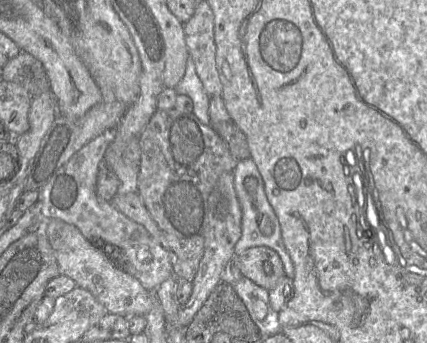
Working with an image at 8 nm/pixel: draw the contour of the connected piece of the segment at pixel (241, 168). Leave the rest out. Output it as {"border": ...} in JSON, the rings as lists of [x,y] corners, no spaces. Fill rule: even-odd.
{"border":[[[251,157],[238,161],[237,166],[234,170],[234,187],[242,212],[242,233],[241,237],[235,244],[235,255],[239,257],[245,250],[251,247],[269,247],[275,250],[280,256],[284,266],[285,275],[293,279],[294,264],[284,246],[279,220],[267,199],[262,176],[260,175],[256,164]],[[261,224],[272,224],[274,227],[273,233],[269,236],[264,235],[260,230]]]}

